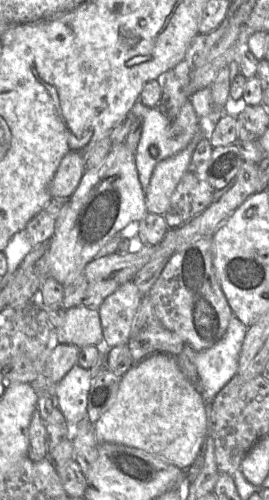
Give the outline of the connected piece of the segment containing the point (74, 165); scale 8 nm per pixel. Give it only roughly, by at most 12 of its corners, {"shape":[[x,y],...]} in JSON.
{"shape":[[82,153],[61,160],[49,185],[53,198],[69,198],[85,173]]}

